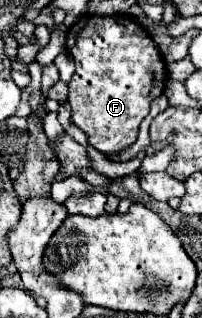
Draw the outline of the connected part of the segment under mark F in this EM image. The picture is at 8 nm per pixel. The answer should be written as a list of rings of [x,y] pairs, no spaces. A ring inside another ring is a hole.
[[[82,16],[70,26],[66,36],[66,50],[76,62],[76,72],[68,84],[68,104],[72,108],[72,124],[88,134],[88,142],[102,154],[114,154],[128,148],[138,138],[140,122],[150,112],[150,102],[164,92],[168,80],[166,64],[148,36],[148,32],[136,22],[122,22],[122,16]]]

